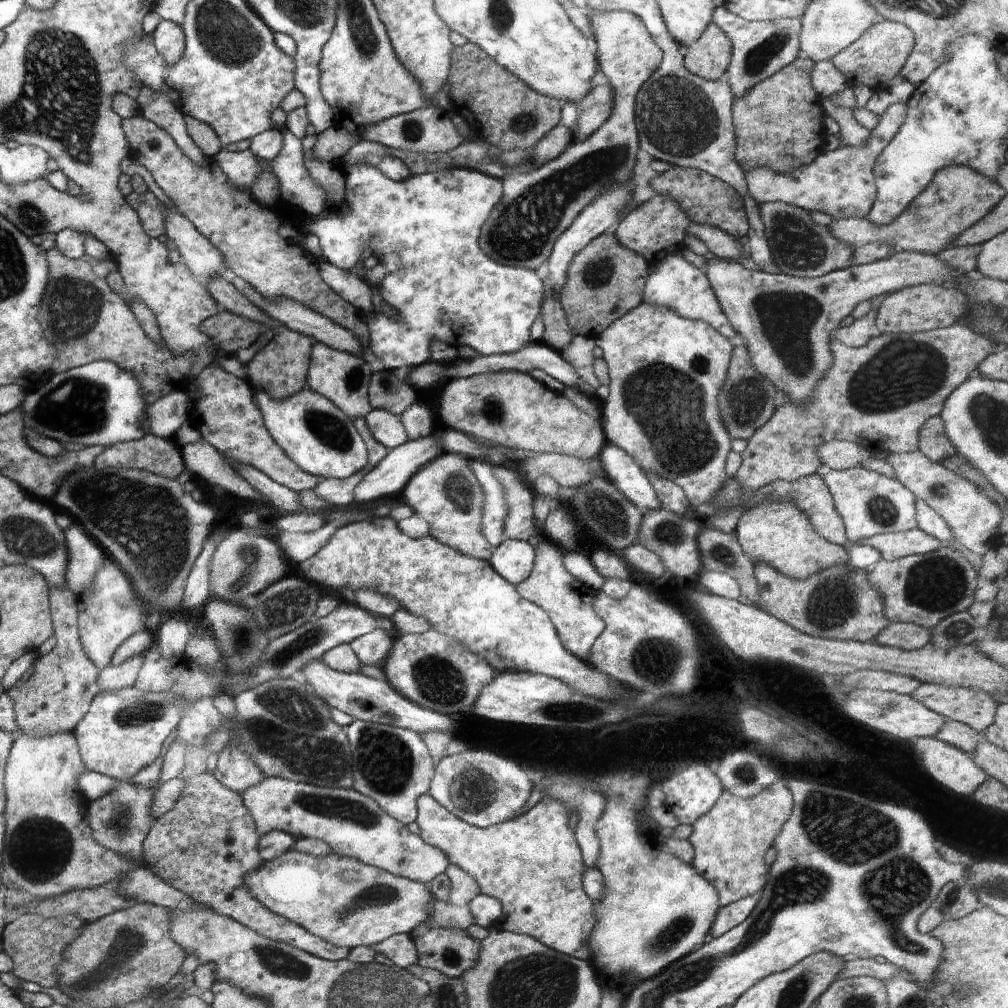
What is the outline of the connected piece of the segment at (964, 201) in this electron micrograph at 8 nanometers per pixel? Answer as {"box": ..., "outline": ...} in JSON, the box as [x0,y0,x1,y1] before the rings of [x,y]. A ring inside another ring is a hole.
{"box":[828,165,1006,255],"outline":[[[948,165],[934,174],[932,182],[908,204],[908,208],[894,222],[886,226],[876,226],[868,217],[852,217],[835,219],[828,228],[836,240],[846,242],[848,246],[854,246],[854,249],[870,242],[886,240],[896,251],[937,255],[954,238],[958,238],[960,232],[982,220],[1006,193],[997,182],[988,180],[974,168]]]}

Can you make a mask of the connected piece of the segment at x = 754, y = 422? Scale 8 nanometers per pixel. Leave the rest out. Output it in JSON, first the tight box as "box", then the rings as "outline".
{"box":[718,347,776,440],"outline":[[[734,347],[728,378],[718,392],[720,422],[733,440],[750,440],[758,428],[762,428],[775,412],[776,388],[752,366],[747,347]]]}

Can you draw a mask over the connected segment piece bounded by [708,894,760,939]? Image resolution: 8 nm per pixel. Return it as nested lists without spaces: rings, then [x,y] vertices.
[[[752,894],[722,906],[717,912],[717,918],[710,928],[708,937],[713,939],[722,936],[738,924],[742,924],[752,914],[758,900],[760,900],[760,896]]]

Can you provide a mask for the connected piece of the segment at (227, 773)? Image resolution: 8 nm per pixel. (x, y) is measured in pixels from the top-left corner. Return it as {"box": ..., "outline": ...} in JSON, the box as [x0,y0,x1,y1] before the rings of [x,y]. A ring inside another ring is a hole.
{"box":[212,744,266,792],"outline":[[[236,744],[222,748],[216,764],[212,772],[216,780],[224,788],[230,788],[234,792],[244,792],[250,786],[256,786],[266,778],[266,774],[262,774],[256,762],[252,762],[240,748],[236,748]]]}

